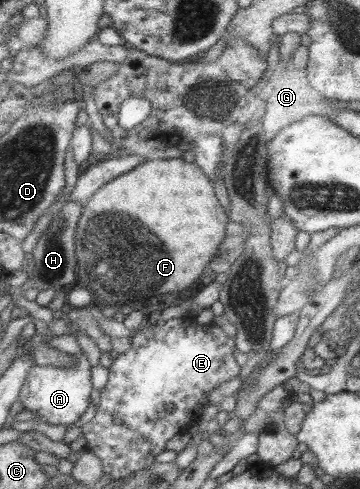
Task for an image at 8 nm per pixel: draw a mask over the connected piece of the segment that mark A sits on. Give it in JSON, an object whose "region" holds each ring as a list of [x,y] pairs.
{"region":[[[73,335],[53,336],[52,339],[44,339],[44,341],[49,348],[55,348],[59,352],[73,356],[76,364],[68,369],[43,368],[35,364],[30,366],[17,395],[17,400],[23,405],[23,410],[35,414],[35,422],[47,422],[53,424],[53,426],[62,424],[71,427],[79,416],[85,412],[87,404],[90,403],[89,394],[91,394],[92,387],[89,381],[91,376],[89,369],[91,366],[89,366],[83,351],[79,349]]]}

